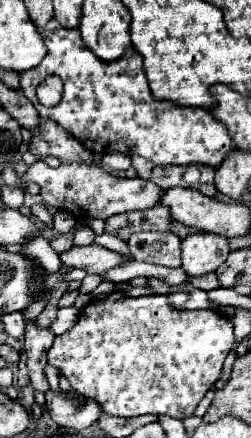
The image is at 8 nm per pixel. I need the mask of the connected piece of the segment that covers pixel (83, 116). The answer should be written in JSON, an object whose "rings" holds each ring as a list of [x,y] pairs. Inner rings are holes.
{"rings":[[[54,29],[44,41],[48,55],[34,71],[20,75],[22,91],[44,119],[56,121],[92,153],[138,153],[158,165],[206,163],[218,167],[232,151],[228,129],[210,111],[174,111],[166,103],[154,103],[142,57],[134,49],[122,59],[106,63],[84,45],[78,29]],[[48,75],[58,75],[64,81],[62,101],[56,107],[44,107],[36,97],[38,85]]]}

